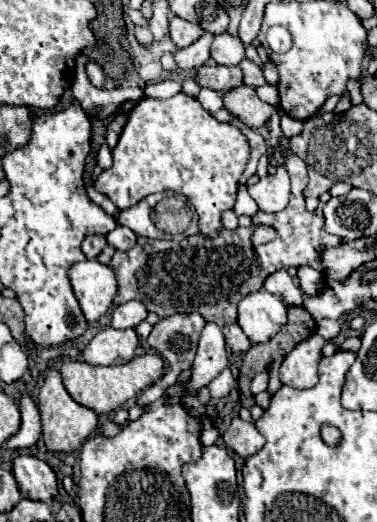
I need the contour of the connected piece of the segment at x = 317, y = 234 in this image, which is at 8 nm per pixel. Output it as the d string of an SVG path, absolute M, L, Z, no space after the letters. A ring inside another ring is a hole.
M281 106L269 118L269 144L273 148L275 166L285 166L291 178L291 200L289 206L277 214L257 212L251 216L249 228L235 228L217 232L215 238L209 236L191 236L181 242L175 240L151 240L139 238L135 248L129 252L115 252L109 266L115 270L119 290L115 304L125 304L129 300L139 300L145 304L149 312L155 312L159 318L167 318L173 314L189 314L197 312L207 322L215 322L217 326L227 326L237 322L237 304L247 294L261 290L265 278L277 270L297 268L307 264L321 272L321 252L325 248L333 248L341 244L341 240L333 234L327 234L323 228L323 218L309 212L305 208L303 188L309 182L305 162L289 150L281 150ZM257 224L269 224L277 230L277 240L261 244L255 248L251 244L251 234Z

